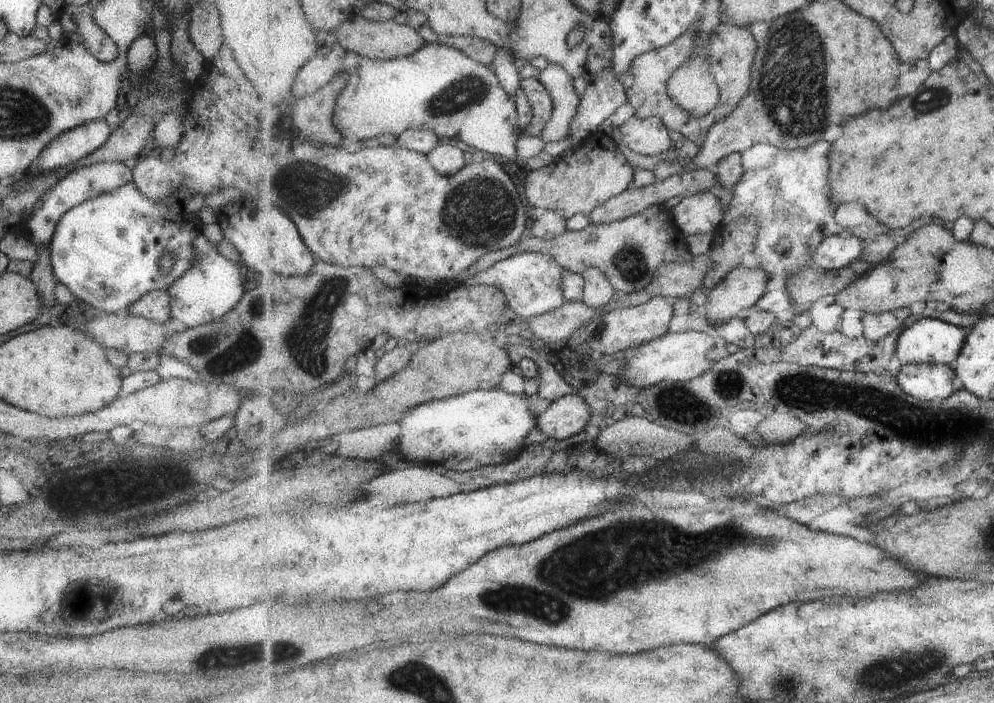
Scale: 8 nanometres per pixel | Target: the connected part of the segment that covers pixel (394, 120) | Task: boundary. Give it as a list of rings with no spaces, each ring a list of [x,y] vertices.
[[[333,33],[326,38],[329,42],[321,46],[321,52],[317,54],[317,58],[305,66],[301,76],[297,75],[292,97],[311,96],[319,88],[331,85],[338,74],[349,74],[349,84],[337,97],[334,110],[335,126],[343,136],[356,136],[359,140],[367,140],[367,138],[375,138],[379,134],[394,134],[398,137],[412,128],[427,129],[436,132],[438,137],[461,140],[464,144],[476,148],[477,151],[493,154],[494,157],[517,158],[516,144],[523,134],[519,130],[519,120],[517,120],[519,114],[517,114],[513,98],[500,83],[496,71],[487,68],[487,65],[473,60],[472,57],[449,45],[425,43],[417,52],[409,56],[379,60],[370,59],[351,51],[347,52]]]

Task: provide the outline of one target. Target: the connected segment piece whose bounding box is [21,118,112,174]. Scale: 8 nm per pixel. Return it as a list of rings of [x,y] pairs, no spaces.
[[[103,118],[87,121],[60,132],[38,152],[34,162],[21,174],[55,171],[70,165],[99,148],[111,131]]]

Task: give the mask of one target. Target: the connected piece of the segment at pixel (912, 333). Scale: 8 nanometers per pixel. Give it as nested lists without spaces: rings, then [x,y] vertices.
[[[924,316],[910,327],[907,327],[898,337],[893,352],[896,366],[921,363],[952,365],[959,358],[968,332],[969,330],[941,319]]]

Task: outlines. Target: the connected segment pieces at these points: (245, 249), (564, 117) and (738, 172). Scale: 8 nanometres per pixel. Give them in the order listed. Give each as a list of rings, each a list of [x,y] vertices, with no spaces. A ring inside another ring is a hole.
[[[249,199],[225,203],[214,210],[215,222],[223,238],[239,252],[241,267],[250,278],[277,273],[283,276],[305,276],[313,270],[316,256],[301,238],[296,224],[279,208],[259,207]]]
[[[547,64],[547,66],[540,71],[539,80],[548,88],[549,94],[552,96],[554,102],[552,119],[549,120],[548,126],[545,127],[541,136],[545,142],[564,141],[569,136],[570,126],[573,119],[577,116],[581,100],[581,97],[577,96],[577,92],[575,92],[573,79],[574,78],[569,74],[569,71],[560,64]]]
[[[733,153],[721,159],[716,166],[717,178],[722,188],[716,192],[718,198],[721,198],[723,212],[728,215],[731,202],[731,192],[740,182],[744,172],[743,155]]]

